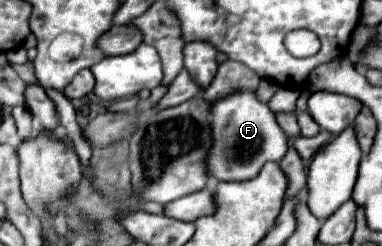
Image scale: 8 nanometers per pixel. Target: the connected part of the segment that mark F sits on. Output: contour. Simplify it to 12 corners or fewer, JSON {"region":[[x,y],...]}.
{"region":[[253,90],[211,104],[207,170],[251,180],[287,136]]}

